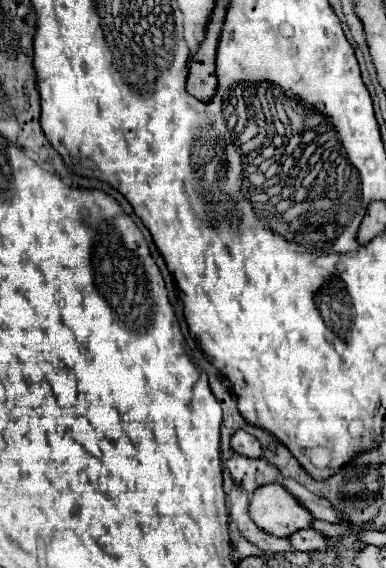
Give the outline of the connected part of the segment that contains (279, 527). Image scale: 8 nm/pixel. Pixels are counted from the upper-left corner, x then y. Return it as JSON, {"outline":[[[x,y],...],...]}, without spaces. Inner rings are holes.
{"outline":[[[279,482],[265,484],[253,492],[249,516],[271,536],[289,536],[301,528],[309,528],[313,518]]]}

